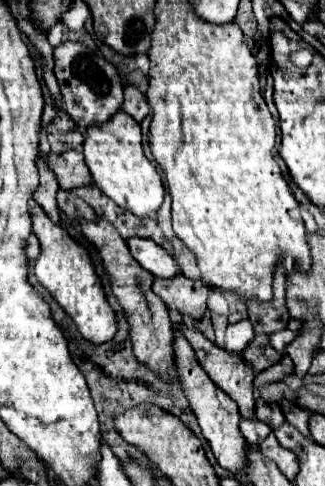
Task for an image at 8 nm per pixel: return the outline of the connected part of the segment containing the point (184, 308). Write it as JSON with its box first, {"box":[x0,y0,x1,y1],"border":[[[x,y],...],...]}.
{"box":[153,274,209,320],"border":[[[179,274],[171,280],[155,280],[153,292],[167,308],[177,310],[181,316],[189,316],[191,320],[201,320],[207,310],[205,302],[209,288],[201,280],[189,280]]]}

